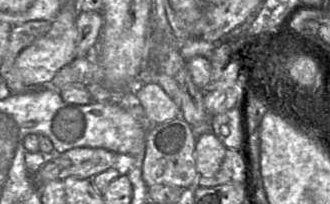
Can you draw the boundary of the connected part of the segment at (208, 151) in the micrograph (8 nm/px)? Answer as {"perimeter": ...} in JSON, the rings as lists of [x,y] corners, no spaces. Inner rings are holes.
{"perimeter":[[[213,132],[196,139],[195,164],[199,176],[212,177],[220,169],[227,148]]]}

